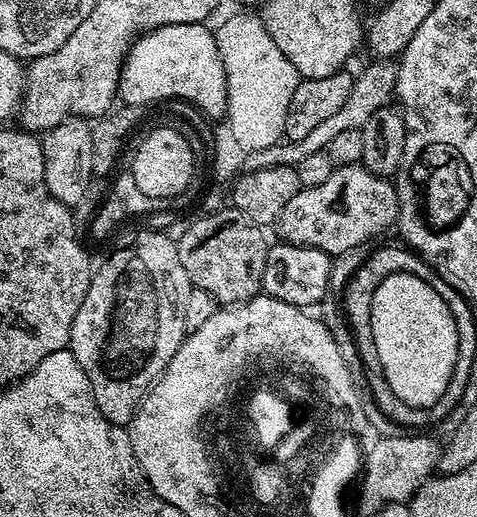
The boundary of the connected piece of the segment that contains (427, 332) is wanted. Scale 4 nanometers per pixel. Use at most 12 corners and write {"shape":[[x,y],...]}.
{"shape":[[415,274],[373,292],[389,388],[425,408],[449,388],[461,326]]}

